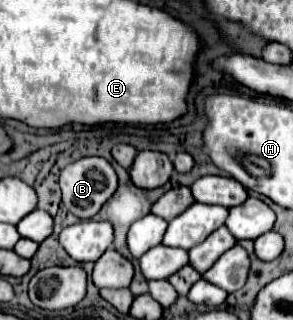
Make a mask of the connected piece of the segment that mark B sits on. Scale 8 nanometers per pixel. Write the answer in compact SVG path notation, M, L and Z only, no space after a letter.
M80 158L68 164L60 174L60 188L62 188L62 202L64 206L78 218L90 220L102 208L102 204L116 192L118 176L112 164L106 158Z

